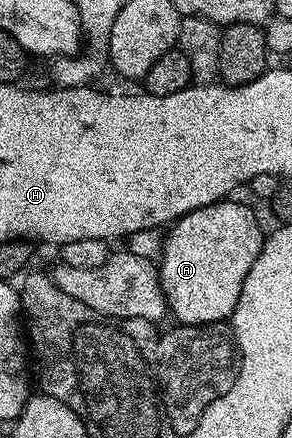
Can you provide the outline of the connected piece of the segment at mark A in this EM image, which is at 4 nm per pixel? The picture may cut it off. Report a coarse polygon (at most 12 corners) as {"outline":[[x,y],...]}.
{"outline":[[251,207],[192,210],[160,247],[163,292],[228,311],[267,237]]}

